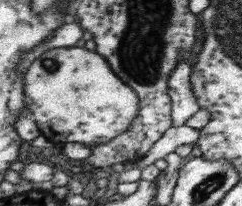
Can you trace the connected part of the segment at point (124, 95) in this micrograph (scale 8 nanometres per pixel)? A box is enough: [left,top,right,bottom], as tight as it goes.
[25,47,141,147]

